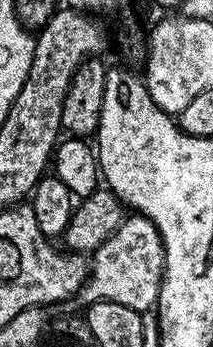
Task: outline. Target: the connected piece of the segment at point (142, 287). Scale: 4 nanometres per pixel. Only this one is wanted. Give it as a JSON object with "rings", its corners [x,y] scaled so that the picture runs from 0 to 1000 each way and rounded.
{"rings":[[[667,622],[582,625],[549,669],[531,669],[531,680],[512,680],[512,692],[493,692],[493,703],[474,703],[441,720],[437,741],[418,755],[418,798],[390,818],[380,859],[394,859],[394,873],[408,876],[545,870],[549,876],[587,876],[587,888],[624,888],[657,899],[704,896],[746,865],[770,761],[765,695],[728,648],[695,628]]]}

